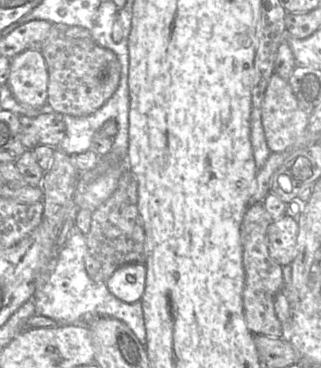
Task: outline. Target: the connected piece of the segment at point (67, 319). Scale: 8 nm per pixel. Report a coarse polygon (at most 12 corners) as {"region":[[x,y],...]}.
{"region":[[74,226],[35,314],[59,325],[86,314],[126,324],[146,346],[141,301],[123,302],[85,269],[86,235]]}

